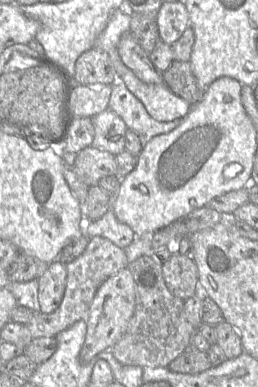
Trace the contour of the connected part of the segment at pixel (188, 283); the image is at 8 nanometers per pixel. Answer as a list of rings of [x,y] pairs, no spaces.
[[[174,253],[162,265],[162,272],[166,286],[174,296],[185,301],[195,295],[199,276],[192,258]]]

